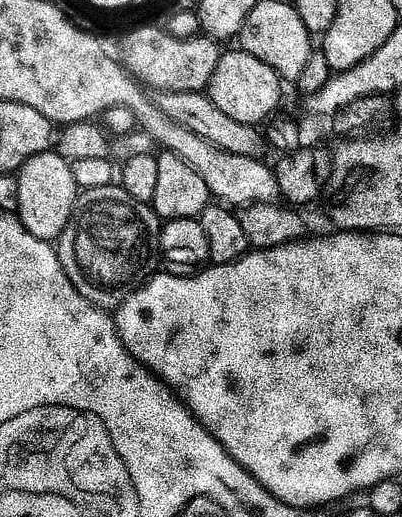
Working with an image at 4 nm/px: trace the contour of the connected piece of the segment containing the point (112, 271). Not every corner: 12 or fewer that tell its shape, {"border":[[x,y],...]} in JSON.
{"border":[[122,186],[86,190],[66,273],[117,310],[160,264],[163,221]]}

